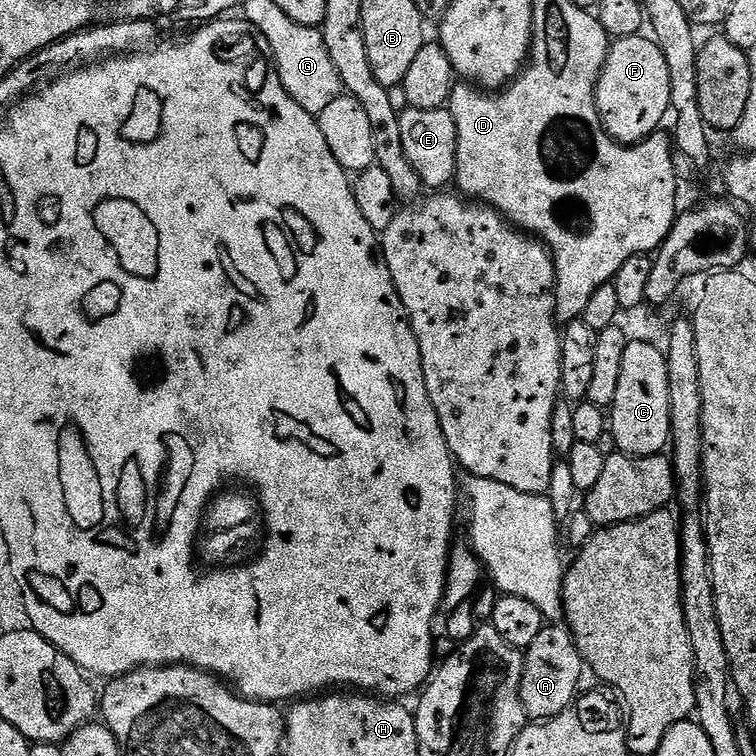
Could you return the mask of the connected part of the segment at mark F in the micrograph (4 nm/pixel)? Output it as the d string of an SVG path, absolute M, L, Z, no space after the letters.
M641 34L616 40L609 47L600 81L596 84L596 108L600 111L600 121L604 124L605 130L620 144L638 144L661 127L660 123L663 122L664 115L669 115L671 107L670 70L655 39Z

